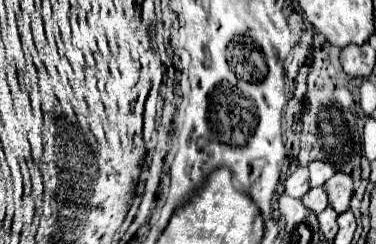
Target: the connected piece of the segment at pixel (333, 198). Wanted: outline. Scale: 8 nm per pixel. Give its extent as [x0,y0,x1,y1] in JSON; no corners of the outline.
[324,173,352,213]

